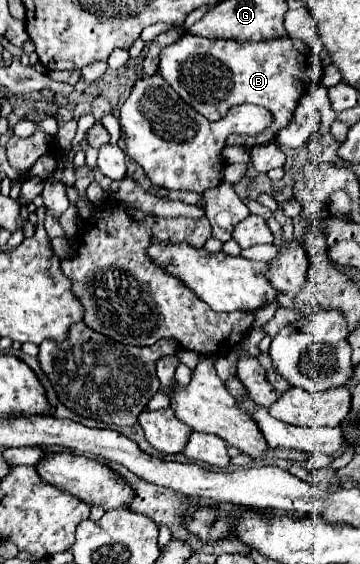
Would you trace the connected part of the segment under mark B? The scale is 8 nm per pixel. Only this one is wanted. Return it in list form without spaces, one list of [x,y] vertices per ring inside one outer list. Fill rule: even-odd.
[[[190,32],[182,34],[174,44],[160,52],[160,76],[176,90],[176,94],[200,112],[206,120],[220,120],[232,106],[258,104],[270,110],[272,126],[256,136],[232,134],[228,146],[246,146],[272,142],[280,128],[284,128],[296,110],[298,100],[308,90],[306,68],[312,58],[310,48],[302,40],[276,38],[262,42],[242,42],[228,38],[202,38]]]

